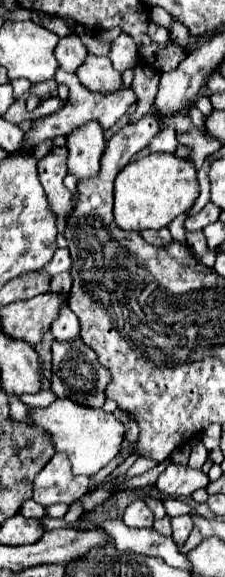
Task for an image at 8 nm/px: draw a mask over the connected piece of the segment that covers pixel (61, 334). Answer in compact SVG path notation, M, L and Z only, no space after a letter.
M68 305L60 307L58 311L58 317L54 319L52 323L52 335L60 341L72 341L80 335L80 325L78 325L78 319L76 315L68 309Z

